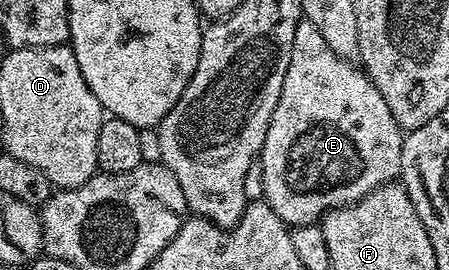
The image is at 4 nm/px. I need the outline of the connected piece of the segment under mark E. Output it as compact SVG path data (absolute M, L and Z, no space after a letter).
M300 21L297 33L293 33L293 53L289 53L285 85L281 85L281 97L277 101L277 109L273 109L263 142L262 198L271 206L273 213L277 213L277 217L291 227L318 224L331 208L353 205L373 193L373 189L392 182L398 176L404 134L393 113L389 113L385 97L377 93L366 71L350 58L333 53L325 37L317 33L317 25Z

